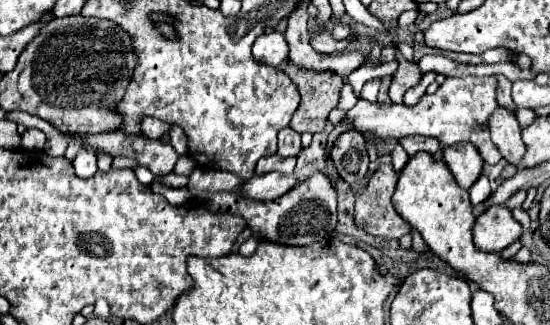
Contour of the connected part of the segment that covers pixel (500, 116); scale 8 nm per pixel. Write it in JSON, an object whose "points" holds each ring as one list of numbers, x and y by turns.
{"points":[[498,106,488,120,488,126,490,126,492,142,496,144,500,154,508,162,518,166,520,158,524,156,524,142,520,138,522,128,516,120,516,114,506,106]]}

